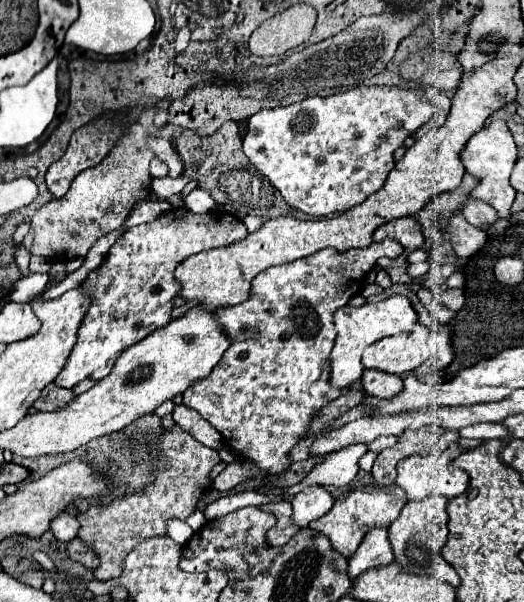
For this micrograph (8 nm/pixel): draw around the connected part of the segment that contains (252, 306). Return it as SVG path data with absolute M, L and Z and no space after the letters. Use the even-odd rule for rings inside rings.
M385 239L363 249L349 249L345 253L321 249L305 259L261 271L251 283L251 295L247 301L235 307L215 309L217 323L221 323L221 329L231 339L231 345L209 377L197 381L185 391L183 403L189 409L195 409L223 435L225 445L233 449L237 459L253 461L259 469L271 475L285 471L287 465L291 465L287 455L305 435L313 413L341 395L341 391L329 383L329 353L335 341L333 313L347 305L351 297L361 293L367 273L375 267L381 255L395 259L401 253L403 247L397 241Z

